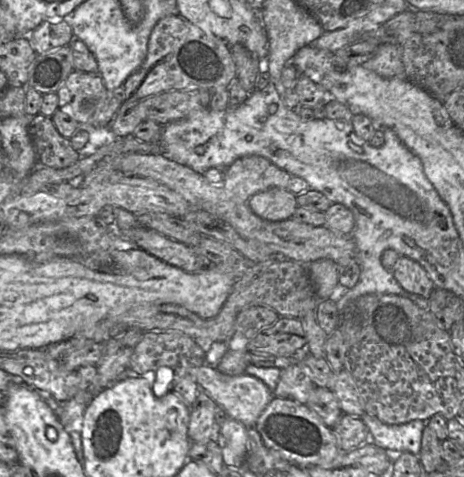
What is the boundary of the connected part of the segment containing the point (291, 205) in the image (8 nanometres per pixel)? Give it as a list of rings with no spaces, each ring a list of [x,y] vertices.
[[[282,188],[257,193],[247,204],[258,217],[272,222],[291,219],[298,207],[296,195]]]

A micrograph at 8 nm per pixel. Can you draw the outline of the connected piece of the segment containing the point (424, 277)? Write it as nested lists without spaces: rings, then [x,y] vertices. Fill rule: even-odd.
[[[401,256],[393,271],[400,286],[412,294],[429,299],[435,286],[425,269],[415,260]]]

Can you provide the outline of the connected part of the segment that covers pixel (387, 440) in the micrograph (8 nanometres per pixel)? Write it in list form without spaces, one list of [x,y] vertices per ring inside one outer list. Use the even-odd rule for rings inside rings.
[[[366,413],[360,418],[368,429],[369,441],[375,445],[392,455],[408,452],[419,456],[426,422],[413,420],[404,424],[390,425]]]

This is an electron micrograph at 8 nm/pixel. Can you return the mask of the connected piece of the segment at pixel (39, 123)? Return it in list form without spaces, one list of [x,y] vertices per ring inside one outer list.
[[[40,113],[32,117],[29,134],[37,155],[37,163],[53,169],[74,165],[80,159],[68,138],[57,131],[50,117]]]

